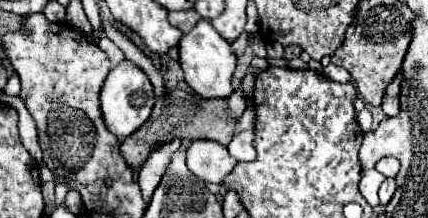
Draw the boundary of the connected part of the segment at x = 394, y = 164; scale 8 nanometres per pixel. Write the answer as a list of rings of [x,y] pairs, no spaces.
[[[382,158],[382,160],[378,160],[378,164],[376,164],[376,170],[378,172],[382,172],[384,176],[396,176],[398,174],[398,170],[400,170],[400,162],[396,160],[396,158]]]

